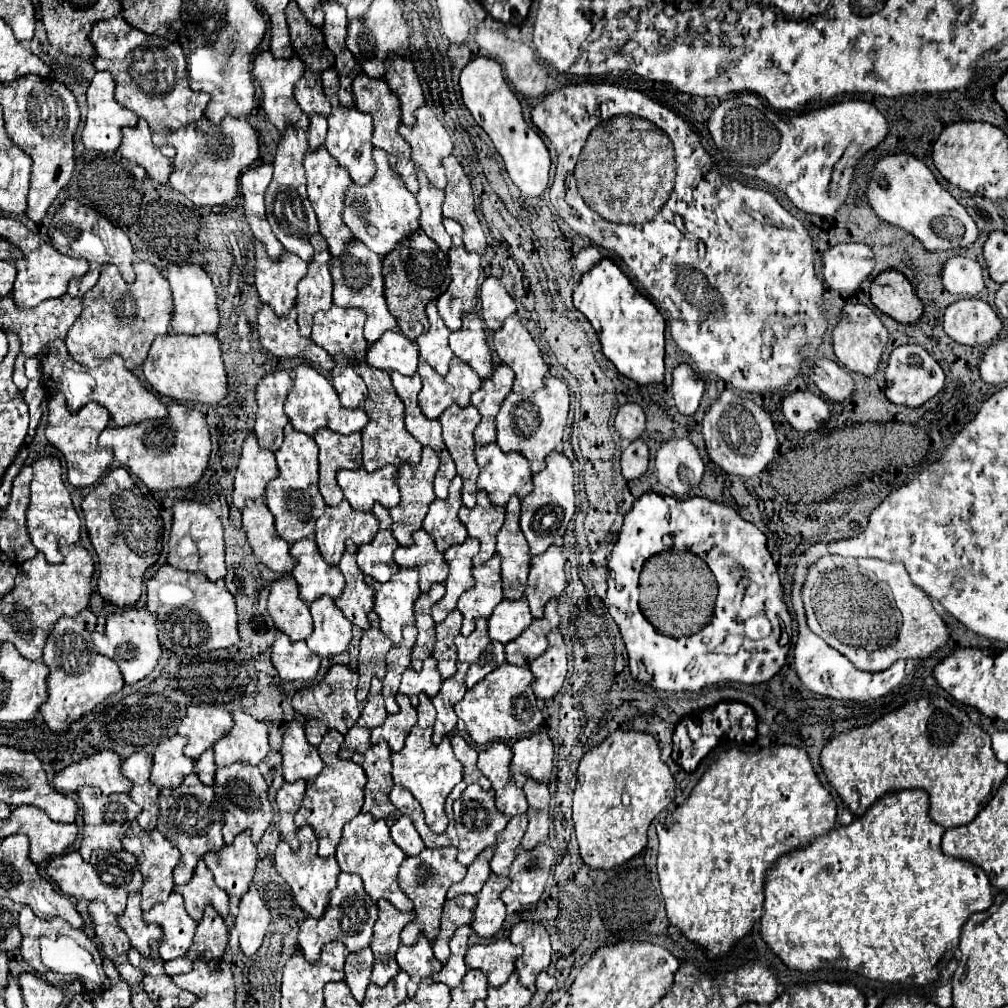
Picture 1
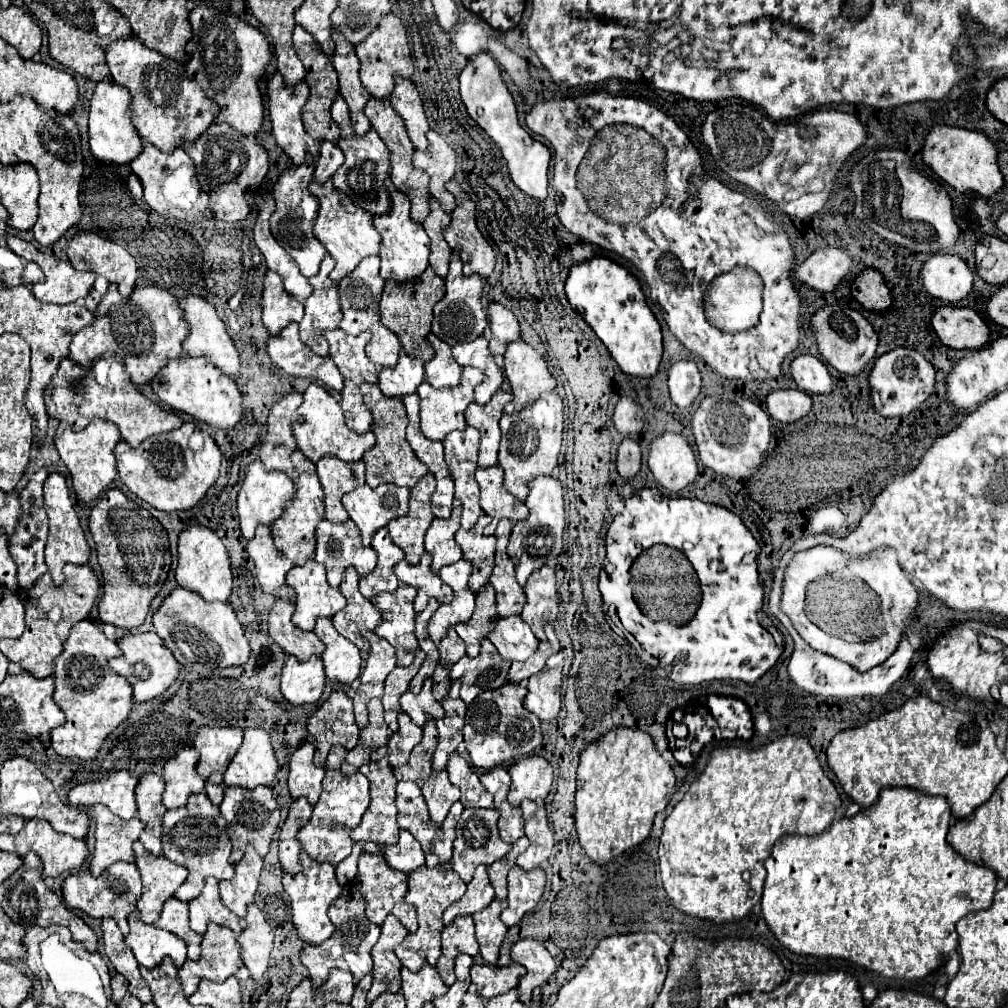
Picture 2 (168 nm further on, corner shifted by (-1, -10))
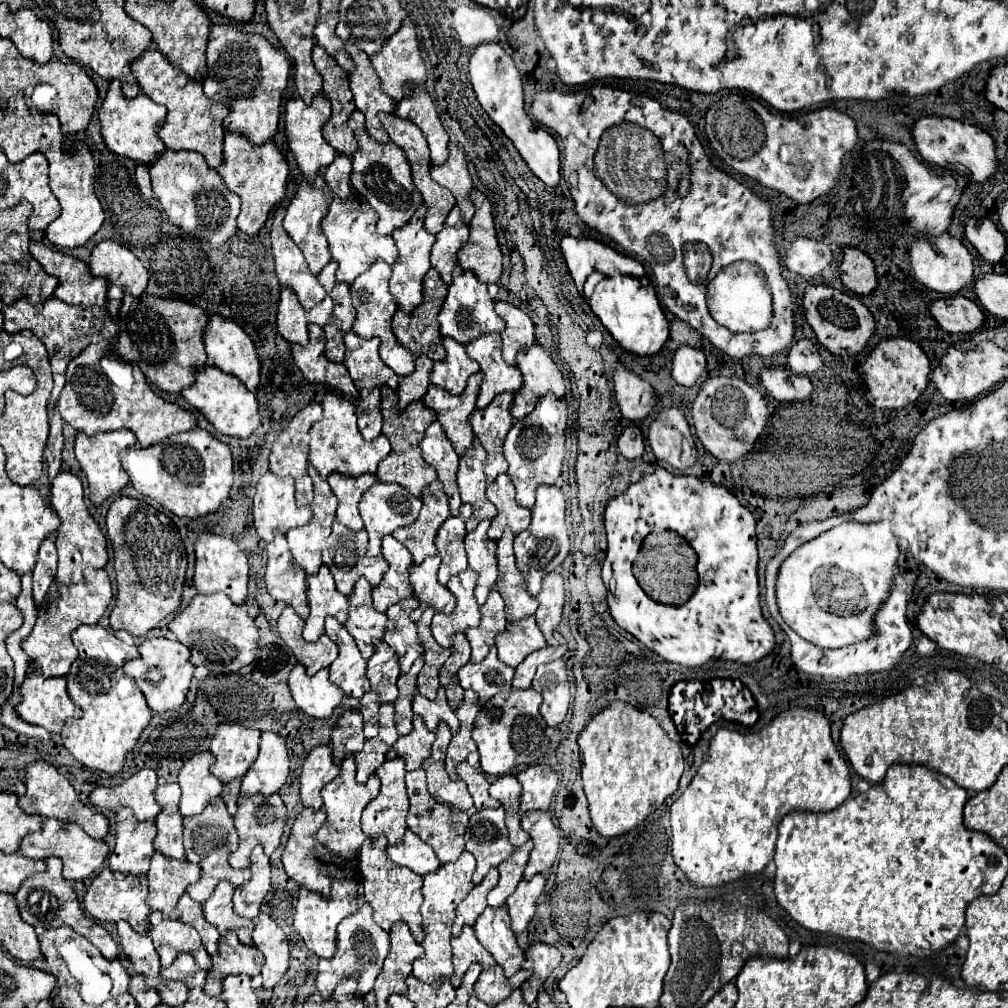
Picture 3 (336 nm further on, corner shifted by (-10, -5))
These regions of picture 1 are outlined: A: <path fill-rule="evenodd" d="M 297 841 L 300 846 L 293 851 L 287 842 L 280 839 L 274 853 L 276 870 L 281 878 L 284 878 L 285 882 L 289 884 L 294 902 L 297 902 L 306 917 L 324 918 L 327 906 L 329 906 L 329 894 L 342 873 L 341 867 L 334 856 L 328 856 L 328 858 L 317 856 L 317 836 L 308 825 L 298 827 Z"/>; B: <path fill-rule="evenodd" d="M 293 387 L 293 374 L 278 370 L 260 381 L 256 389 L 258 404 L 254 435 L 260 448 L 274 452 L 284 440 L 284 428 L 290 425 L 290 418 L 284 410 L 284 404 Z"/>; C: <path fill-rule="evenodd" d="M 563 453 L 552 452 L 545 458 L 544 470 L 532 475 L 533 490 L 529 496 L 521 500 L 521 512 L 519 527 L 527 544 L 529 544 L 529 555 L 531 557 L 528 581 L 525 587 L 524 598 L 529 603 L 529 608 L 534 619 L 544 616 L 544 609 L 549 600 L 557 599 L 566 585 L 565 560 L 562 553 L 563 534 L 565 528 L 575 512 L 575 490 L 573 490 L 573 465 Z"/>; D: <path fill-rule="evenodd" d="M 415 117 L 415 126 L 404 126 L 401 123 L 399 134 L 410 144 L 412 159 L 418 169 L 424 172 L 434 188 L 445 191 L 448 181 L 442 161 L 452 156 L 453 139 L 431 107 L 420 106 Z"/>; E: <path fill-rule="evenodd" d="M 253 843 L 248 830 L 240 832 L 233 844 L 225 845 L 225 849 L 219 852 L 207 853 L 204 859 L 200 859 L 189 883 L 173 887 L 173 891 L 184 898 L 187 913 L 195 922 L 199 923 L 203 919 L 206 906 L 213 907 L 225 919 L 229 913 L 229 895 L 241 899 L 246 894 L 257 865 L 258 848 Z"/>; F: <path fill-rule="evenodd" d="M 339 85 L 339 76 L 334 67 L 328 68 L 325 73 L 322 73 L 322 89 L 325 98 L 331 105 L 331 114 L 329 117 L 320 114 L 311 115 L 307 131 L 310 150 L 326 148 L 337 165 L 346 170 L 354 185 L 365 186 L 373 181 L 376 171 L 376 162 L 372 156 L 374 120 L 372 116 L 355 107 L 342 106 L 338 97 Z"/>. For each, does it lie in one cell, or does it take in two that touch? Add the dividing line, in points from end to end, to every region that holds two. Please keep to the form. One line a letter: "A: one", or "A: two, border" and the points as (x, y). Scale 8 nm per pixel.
A: one
B: one
C: two, border (561, 547), (553, 543), (543, 553), (531, 557)
D: one
E: two, border (204, 859), (203, 861), (211, 872), (214, 881), (228, 895)
F: two, border (326, 117), (327, 131), (324, 146)

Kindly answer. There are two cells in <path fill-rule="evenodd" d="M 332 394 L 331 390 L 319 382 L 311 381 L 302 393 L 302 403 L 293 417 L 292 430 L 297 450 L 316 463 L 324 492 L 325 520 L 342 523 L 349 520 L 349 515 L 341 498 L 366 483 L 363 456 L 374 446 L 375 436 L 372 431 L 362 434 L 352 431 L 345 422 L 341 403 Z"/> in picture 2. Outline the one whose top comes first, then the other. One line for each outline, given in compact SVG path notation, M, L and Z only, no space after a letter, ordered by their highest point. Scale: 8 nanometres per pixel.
M311 381L303 391L302 403L299 404L292 422L297 450L314 463L317 463L322 455L336 456L339 460L354 463L363 459L365 453L372 449L375 436L372 431L362 434L352 431L345 422L341 403L332 394L331 390L317 381Z
M322 455L316 466L324 492L325 520L330 523L346 522L349 515L341 498L366 483L363 459L347 463L336 456Z

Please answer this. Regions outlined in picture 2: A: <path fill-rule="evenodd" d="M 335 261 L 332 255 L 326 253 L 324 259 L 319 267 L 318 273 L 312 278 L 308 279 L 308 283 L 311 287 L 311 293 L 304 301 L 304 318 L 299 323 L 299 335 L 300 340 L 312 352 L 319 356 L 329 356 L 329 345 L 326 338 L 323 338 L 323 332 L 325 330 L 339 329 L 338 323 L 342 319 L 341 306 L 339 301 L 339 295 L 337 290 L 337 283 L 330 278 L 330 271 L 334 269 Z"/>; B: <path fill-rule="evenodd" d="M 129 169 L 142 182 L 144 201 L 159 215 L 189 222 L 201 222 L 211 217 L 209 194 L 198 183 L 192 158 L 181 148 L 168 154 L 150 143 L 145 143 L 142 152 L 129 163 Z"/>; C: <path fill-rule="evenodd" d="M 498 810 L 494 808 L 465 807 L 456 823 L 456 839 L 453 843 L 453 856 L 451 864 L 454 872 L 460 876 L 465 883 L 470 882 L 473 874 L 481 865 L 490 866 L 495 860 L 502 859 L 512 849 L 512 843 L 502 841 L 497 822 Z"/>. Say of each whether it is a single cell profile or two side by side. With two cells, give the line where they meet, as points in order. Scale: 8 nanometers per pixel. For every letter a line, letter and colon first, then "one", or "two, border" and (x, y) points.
A: one
B: one
C: one

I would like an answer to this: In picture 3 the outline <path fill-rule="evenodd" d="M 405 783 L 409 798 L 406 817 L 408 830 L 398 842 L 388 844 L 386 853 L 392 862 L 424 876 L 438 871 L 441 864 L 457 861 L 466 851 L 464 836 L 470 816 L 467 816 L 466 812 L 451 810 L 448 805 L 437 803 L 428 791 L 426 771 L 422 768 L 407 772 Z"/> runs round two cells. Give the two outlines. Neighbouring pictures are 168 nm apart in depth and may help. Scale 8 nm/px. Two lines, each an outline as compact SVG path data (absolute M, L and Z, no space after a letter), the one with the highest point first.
M422 768L407 772L405 776L409 809L406 817L408 830L419 836L424 843L432 847L439 862L446 865L459 859L465 849L465 833L470 816L466 812L451 810L448 805L437 803L428 791L426 771Z
M410 830L398 842L388 844L386 853L392 862L408 867L419 876L428 875L441 868L441 862L432 847Z

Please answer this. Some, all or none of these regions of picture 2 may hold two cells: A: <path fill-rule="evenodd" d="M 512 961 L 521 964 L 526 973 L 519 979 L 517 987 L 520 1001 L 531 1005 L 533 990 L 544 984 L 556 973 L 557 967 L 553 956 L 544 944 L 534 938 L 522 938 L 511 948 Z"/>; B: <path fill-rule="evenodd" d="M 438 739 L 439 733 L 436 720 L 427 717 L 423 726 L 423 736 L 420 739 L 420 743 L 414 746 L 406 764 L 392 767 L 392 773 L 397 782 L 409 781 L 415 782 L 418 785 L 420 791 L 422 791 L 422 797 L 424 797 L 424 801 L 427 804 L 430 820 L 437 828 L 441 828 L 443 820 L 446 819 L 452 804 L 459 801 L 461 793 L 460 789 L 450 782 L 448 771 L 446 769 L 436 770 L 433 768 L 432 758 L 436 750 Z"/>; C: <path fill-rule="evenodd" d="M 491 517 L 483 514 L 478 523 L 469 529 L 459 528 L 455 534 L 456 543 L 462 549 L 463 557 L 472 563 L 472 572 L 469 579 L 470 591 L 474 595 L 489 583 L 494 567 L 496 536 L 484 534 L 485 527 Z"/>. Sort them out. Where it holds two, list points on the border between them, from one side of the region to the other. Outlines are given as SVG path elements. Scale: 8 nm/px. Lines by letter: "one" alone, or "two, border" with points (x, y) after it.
A: one
B: one
C: one

